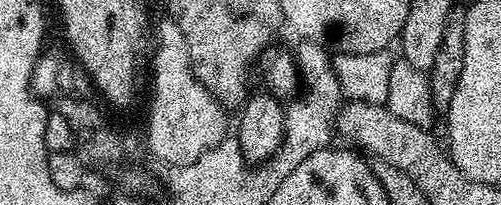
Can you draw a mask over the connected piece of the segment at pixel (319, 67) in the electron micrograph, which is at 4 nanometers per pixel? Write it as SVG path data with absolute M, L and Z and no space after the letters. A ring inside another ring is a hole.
M305 39L300 43L298 49L295 49L295 60L303 92L290 100L286 106L282 141L289 143L289 139L297 139L297 145L301 145L305 158L309 158L315 151L326 149L332 144L331 137L335 135L337 111L341 106L343 94L333 70L330 54L327 55L320 46L322 44L313 39Z

